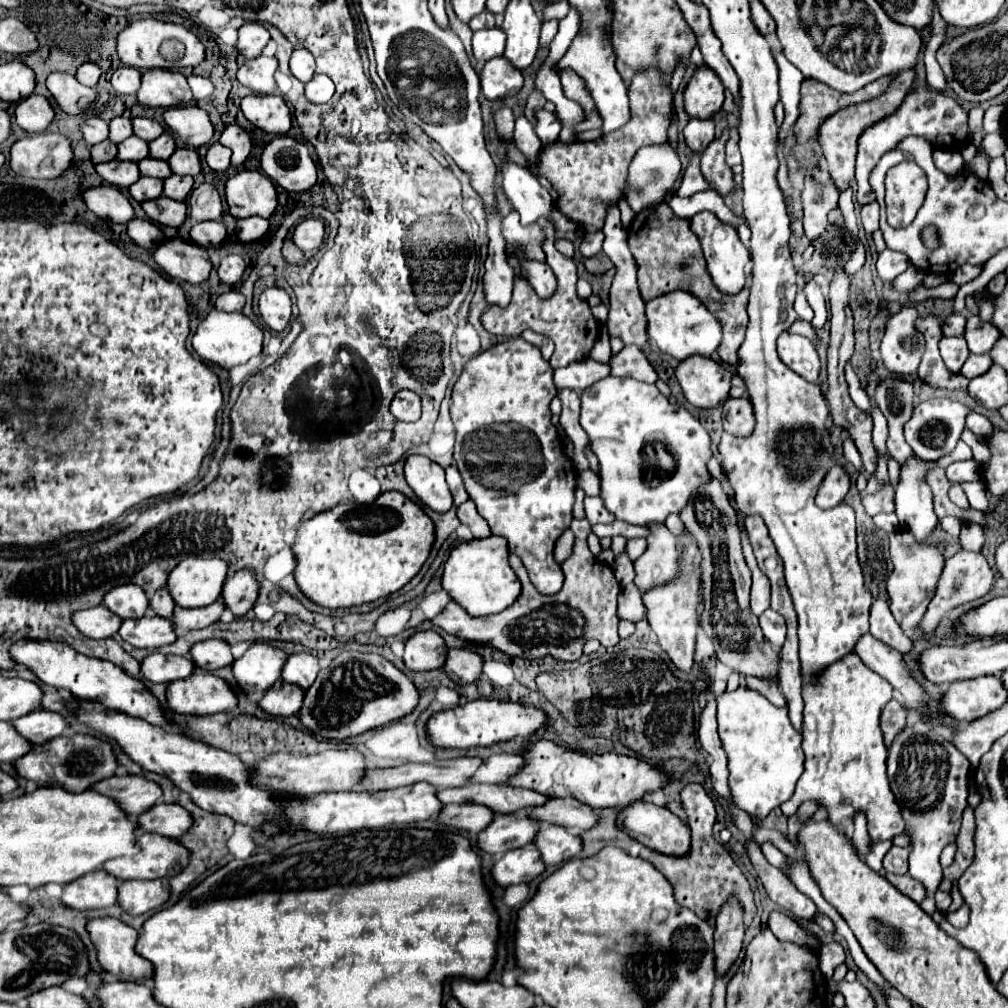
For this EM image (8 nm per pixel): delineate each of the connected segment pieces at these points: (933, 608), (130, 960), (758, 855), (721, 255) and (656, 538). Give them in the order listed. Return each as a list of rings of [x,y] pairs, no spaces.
[[[957,550],[955,556],[947,558],[945,560],[945,568],[943,568],[943,576],[941,576],[941,582],[937,584],[937,590],[935,590],[935,598],[931,600],[929,608],[927,608],[927,614],[923,616],[921,620],[921,628],[925,632],[931,632],[937,622],[941,620],[941,616],[963,604],[963,602],[971,602],[971,600],[977,600],[981,596],[985,596],[991,588],[993,588],[993,576],[995,576],[995,570],[987,564],[987,560],[983,558],[983,554],[977,554],[977,552],[967,552],[967,550]]]
[[[97,918],[87,924],[87,930],[91,934],[91,940],[97,946],[97,960],[109,974],[113,974],[117,980],[123,980],[123,982],[141,982],[153,988],[153,966],[149,966],[149,962],[145,962],[145,958],[141,958],[135,952],[135,944],[139,936],[135,928],[131,928],[129,924],[117,918]]]
[[[751,842],[747,846],[747,852],[749,852],[749,858],[751,858],[751,864],[761,880],[761,884],[765,886],[769,898],[779,904],[783,910],[791,912],[797,919],[812,920],[815,912],[817,912],[817,906],[811,898],[807,898],[805,894],[801,894],[793,884],[791,880],[781,874],[781,870],[777,870],[775,866],[771,866],[767,862],[767,858],[763,856],[759,844]]]
[[[697,212],[693,218],[693,232],[701,240],[705,260],[707,260],[707,270],[713,278],[713,284],[723,292],[723,294],[739,294],[749,278],[747,274],[747,262],[749,262],[749,250],[741,244],[737,230],[729,224],[723,224],[713,212]]]
[[[665,524],[647,528],[651,530],[647,536],[647,552],[635,560],[635,584],[641,592],[673,578],[679,560],[677,540],[669,534],[669,528]]]

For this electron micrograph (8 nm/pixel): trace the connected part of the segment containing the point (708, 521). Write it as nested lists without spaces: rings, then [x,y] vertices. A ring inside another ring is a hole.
[[[711,478],[701,486],[701,490],[689,498],[689,506],[681,510],[679,518],[685,522],[685,528],[697,538],[699,550],[701,550],[701,580],[703,580],[703,610],[701,610],[701,628],[705,634],[713,640],[717,660],[721,660],[725,666],[731,666],[743,676],[777,676],[777,654],[771,650],[771,646],[763,640],[763,632],[759,628],[757,616],[749,608],[749,588],[751,588],[751,572],[745,564],[743,550],[741,550],[741,532],[737,526],[735,510],[729,504],[729,498],[725,496],[721,482],[717,478]]]

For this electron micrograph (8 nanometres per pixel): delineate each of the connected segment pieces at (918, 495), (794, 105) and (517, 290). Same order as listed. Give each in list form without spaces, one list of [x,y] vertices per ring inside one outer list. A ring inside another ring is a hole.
[[[962,440],[959,441],[955,450],[946,456],[941,457],[937,462],[927,462],[921,460],[919,456],[913,454],[913,458],[907,458],[905,462],[901,462],[901,474],[899,474],[899,484],[895,486],[895,512],[899,516],[899,522],[903,528],[909,528],[919,540],[929,538],[935,530],[937,524],[937,514],[933,512],[933,494],[929,490],[929,484],[925,482],[929,470],[933,468],[946,468],[949,464],[957,460],[972,459],[972,450]]]
[[[775,50],[773,58],[779,66],[779,96],[785,106],[785,122],[779,130],[779,150],[781,150],[789,126],[799,118],[799,86],[803,82],[803,74],[785,58],[781,50]]]
[[[545,226],[545,232],[547,232],[545,254],[547,254],[547,264],[557,274],[557,282],[559,282],[557,292],[549,300],[541,300],[533,292],[533,288],[529,286],[529,282],[515,278],[511,304],[507,308],[491,306],[481,316],[481,322],[483,322],[483,326],[485,326],[487,332],[497,334],[497,336],[517,338],[517,336],[521,336],[523,330],[533,330],[533,332],[539,332],[539,334],[551,338],[555,342],[555,352],[553,352],[549,364],[553,368],[559,368],[559,366],[567,366],[571,362],[579,362],[579,360],[583,360],[589,354],[589,350],[593,348],[593,344],[595,344],[595,340],[599,336],[599,324],[591,316],[589,304],[585,304],[583,300],[577,298],[577,292],[575,292],[575,284],[577,284],[575,262],[571,258],[565,258],[561,252],[555,250],[555,246],[553,246],[553,242],[555,242],[553,240],[553,230],[549,230],[549,226]]]

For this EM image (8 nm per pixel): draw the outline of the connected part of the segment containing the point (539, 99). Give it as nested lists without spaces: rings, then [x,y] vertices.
[[[533,88],[533,92],[529,94],[529,100],[527,100],[527,108],[525,108],[525,116],[531,120],[531,124],[533,124],[533,108],[543,106],[545,102],[547,102],[547,100],[545,100],[545,96],[541,94],[541,90]]]

